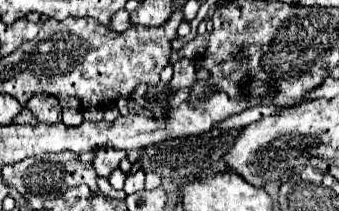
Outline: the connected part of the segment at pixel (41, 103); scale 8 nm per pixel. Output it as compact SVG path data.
M33 94L33 98L29 98L29 102L25 104L31 114L45 124L53 124L53 122L61 122L61 106L57 102L57 98L49 96L49 94Z

